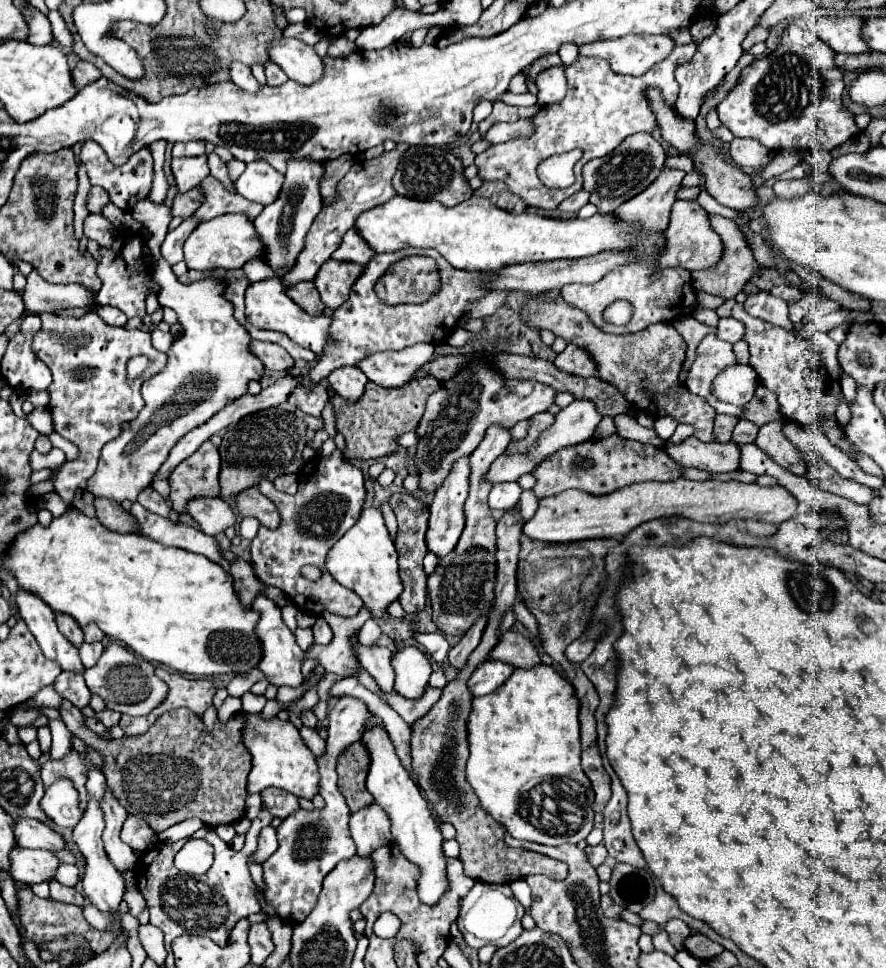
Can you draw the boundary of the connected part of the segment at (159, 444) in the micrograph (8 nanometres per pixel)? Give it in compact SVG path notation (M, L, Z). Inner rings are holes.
M163 259L153 265L151 277L159 285L159 303L177 313L183 325L183 337L175 339L167 351L169 361L165 369L143 383L145 409L131 421L131 429L105 443L97 471L87 481L89 493L117 503L125 499L135 501L137 495L151 485L153 475L159 471L177 439L205 423L225 403L245 395L247 381L259 379L263 373L261 361L249 351L249 333L233 317L233 305L223 297L225 281L207 277L183 285Z

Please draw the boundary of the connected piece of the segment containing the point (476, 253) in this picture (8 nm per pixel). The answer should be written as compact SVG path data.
M395 195L381 207L361 213L353 227L375 253L393 253L405 247L429 247L439 251L455 269L465 271L497 271L533 259L577 259L601 251L623 251L631 247L651 251L653 245L661 245L661 239L665 239L663 233L633 237L629 227L617 223L611 213L597 213L587 221L559 221L529 213L513 215L495 207L485 197L471 197L455 207L445 207L439 201L417 201Z

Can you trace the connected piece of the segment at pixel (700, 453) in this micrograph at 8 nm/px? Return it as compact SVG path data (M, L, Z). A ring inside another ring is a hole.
M687 437L681 443L665 443L663 451L683 467L697 467L711 473L731 473L739 467L739 449L729 443L703 443Z

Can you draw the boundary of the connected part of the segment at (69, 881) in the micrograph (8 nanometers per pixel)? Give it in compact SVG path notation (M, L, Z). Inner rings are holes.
M61 863L59 869L57 869L57 875L55 879L63 885L75 885L79 881L79 869L75 865L67 865L67 863Z

